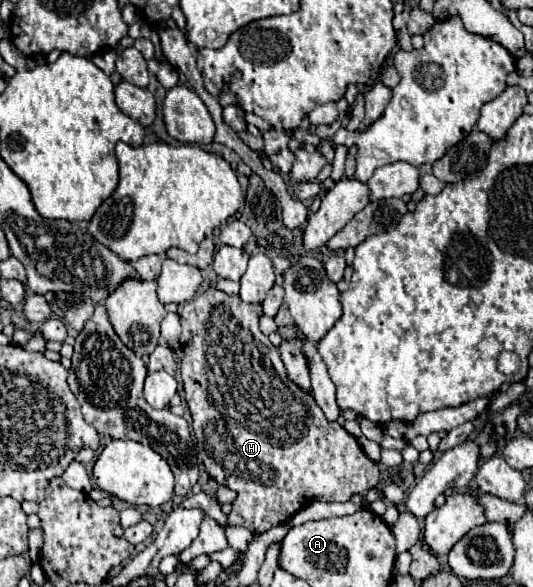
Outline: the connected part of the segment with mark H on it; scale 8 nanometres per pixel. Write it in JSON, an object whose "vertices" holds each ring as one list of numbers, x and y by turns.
{"vertices":[[208,288,204,294,192,298,190,302,180,304,178,306,178,314,180,314,180,320,182,320,182,338,180,338,180,342,184,346,184,358,182,358,182,364,180,364,180,374,182,374,182,382,184,382,184,398,188,402,190,412,192,412,192,422,194,422,192,428,194,428,194,436,196,436,196,446,198,446,198,450,202,454,202,462,206,466,206,472,218,484,228,486,230,490,238,492,238,498,232,504,232,512,228,514,230,524,246,526,254,534,266,532,266,530,286,522,288,518,292,518,300,508,306,506,306,500,346,502,352,494,365,494,371,488,377,486,380,472,378,464,362,452,362,448,356,444,356,438,350,436,338,422,328,422,324,418,322,410,316,406,316,402,314,402,314,398,310,394,302,392,294,382,288,380,288,376,284,372,284,364,280,360,278,348,258,328,258,318,262,314,262,304,244,304,240,300,240,296,228,296,228,294,222,294,216,288]]}

